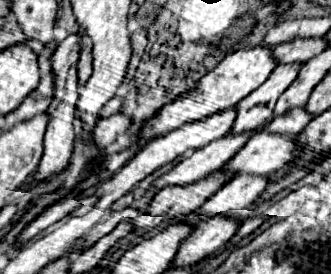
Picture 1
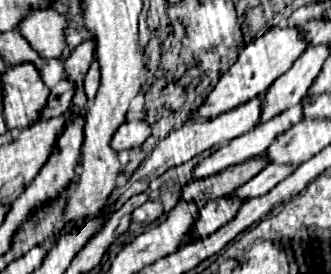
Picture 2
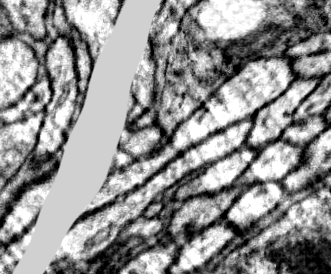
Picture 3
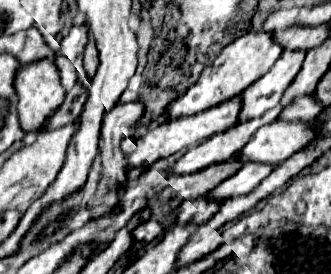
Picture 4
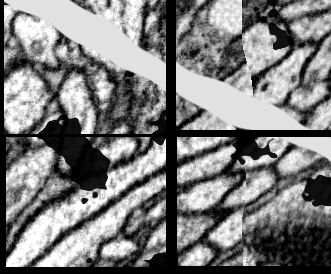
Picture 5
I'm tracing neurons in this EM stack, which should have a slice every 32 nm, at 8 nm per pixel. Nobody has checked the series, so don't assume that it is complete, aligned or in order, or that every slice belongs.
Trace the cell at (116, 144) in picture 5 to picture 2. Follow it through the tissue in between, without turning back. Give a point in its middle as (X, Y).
(134, 135)

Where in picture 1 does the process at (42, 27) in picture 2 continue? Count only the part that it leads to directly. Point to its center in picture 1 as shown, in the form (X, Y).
(36, 11)

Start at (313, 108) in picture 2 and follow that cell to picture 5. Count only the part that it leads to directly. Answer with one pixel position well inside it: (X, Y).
(305, 97)

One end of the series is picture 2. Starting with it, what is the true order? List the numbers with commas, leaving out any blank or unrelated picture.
2, 4, 1, 3, 5

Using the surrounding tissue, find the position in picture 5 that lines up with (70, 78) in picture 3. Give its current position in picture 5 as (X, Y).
(87, 104)

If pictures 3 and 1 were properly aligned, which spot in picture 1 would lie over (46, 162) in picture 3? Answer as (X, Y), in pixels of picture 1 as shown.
(54, 170)

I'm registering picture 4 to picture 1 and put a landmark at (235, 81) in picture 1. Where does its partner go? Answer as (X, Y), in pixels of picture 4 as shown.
(234, 73)

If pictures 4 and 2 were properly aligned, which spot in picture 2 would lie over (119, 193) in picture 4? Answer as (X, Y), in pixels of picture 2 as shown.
(105, 189)

